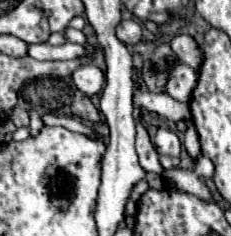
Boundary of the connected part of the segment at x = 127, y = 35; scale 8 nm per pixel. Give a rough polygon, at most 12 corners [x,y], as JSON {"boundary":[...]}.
{"boundary":[[135,19],[117,25],[117,39],[125,45],[141,41],[141,27]]}

